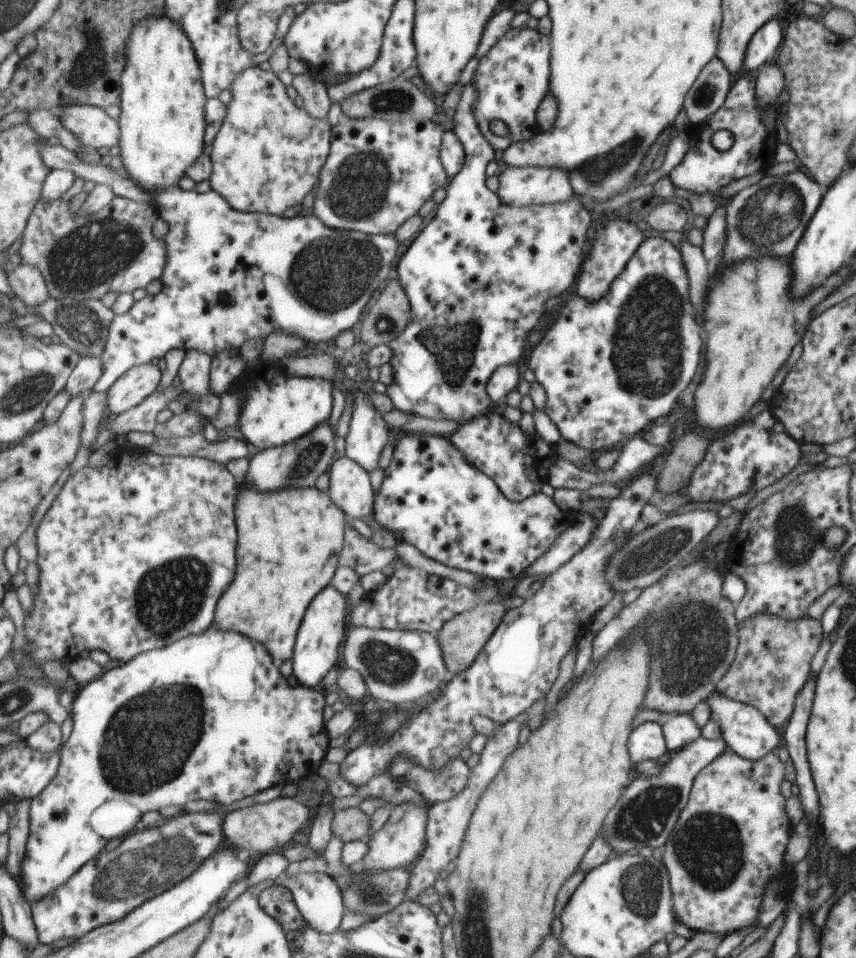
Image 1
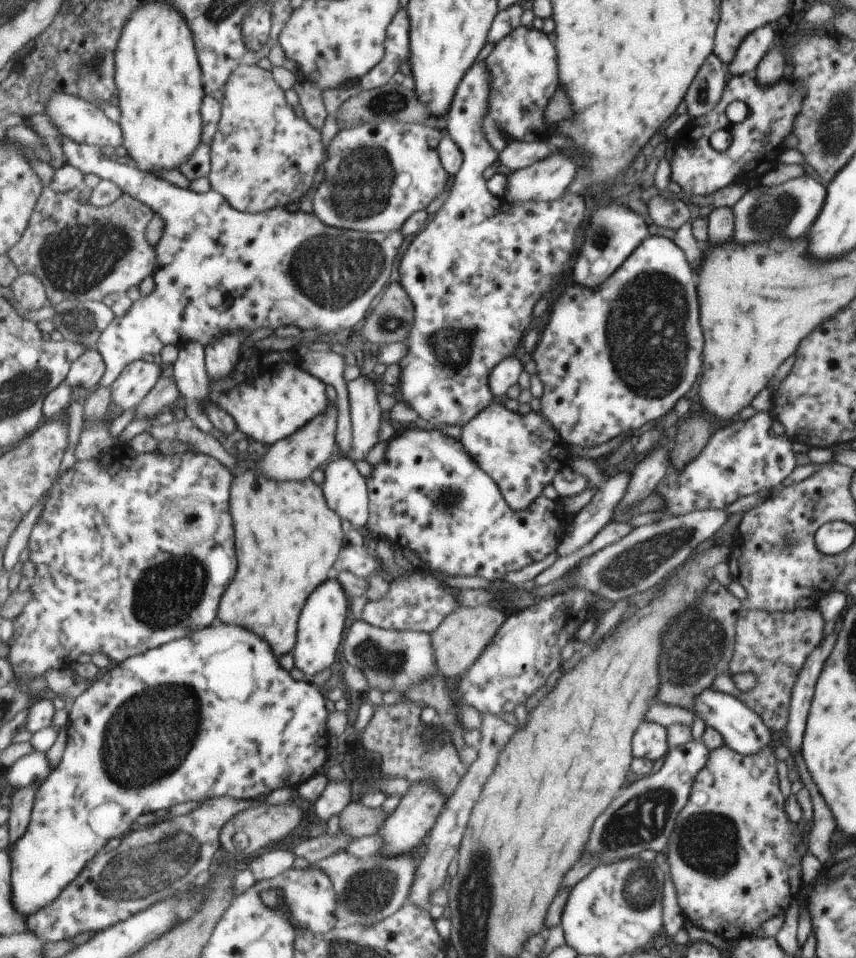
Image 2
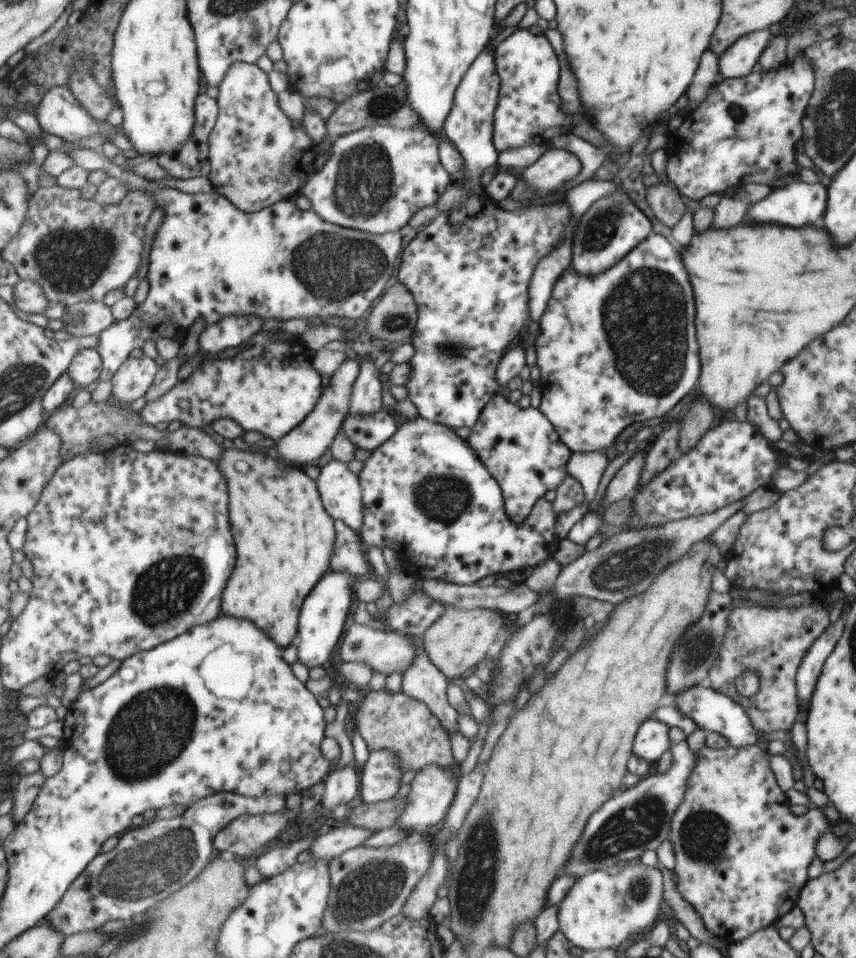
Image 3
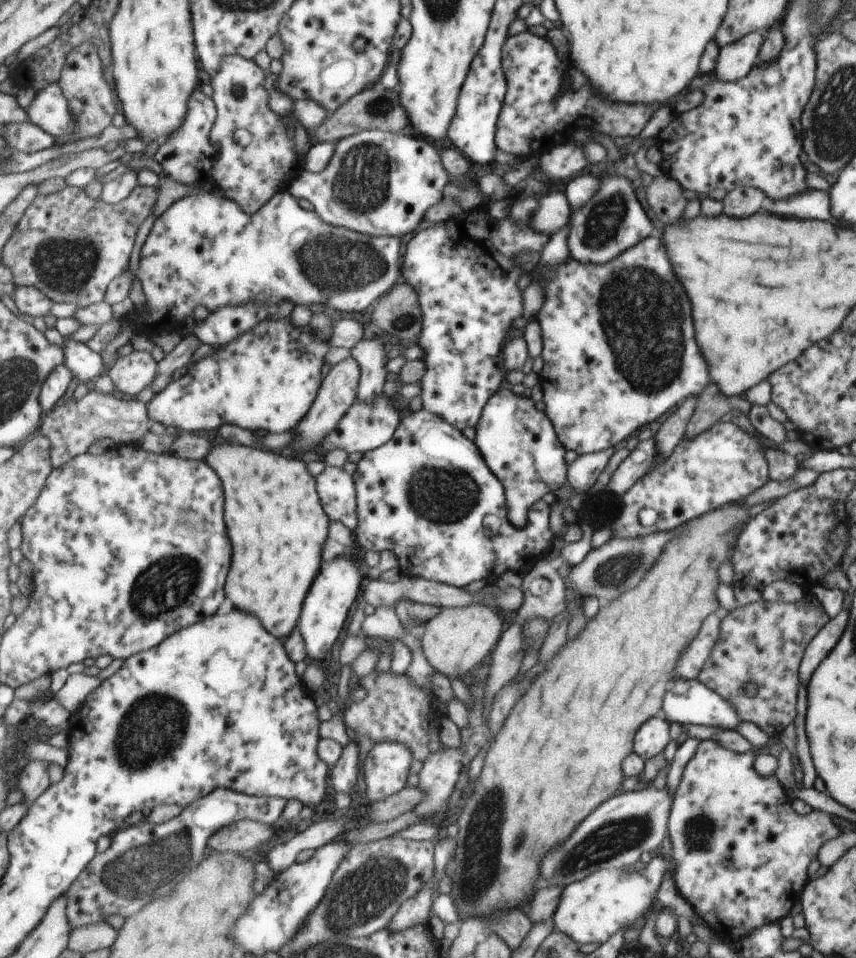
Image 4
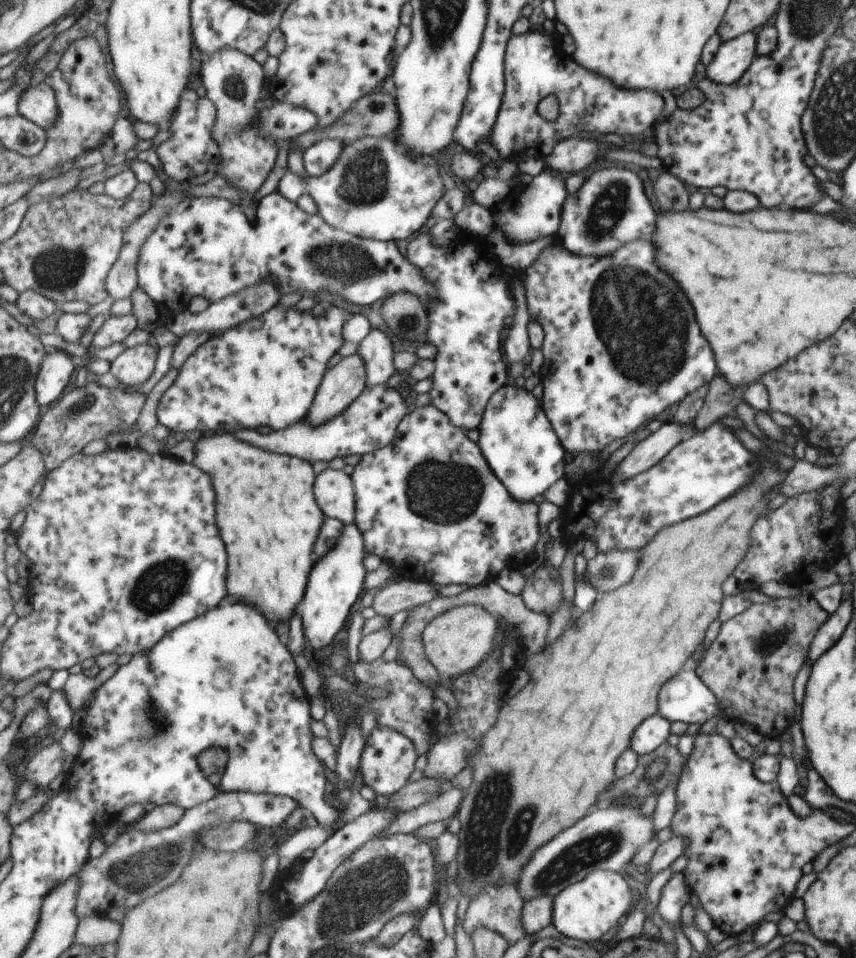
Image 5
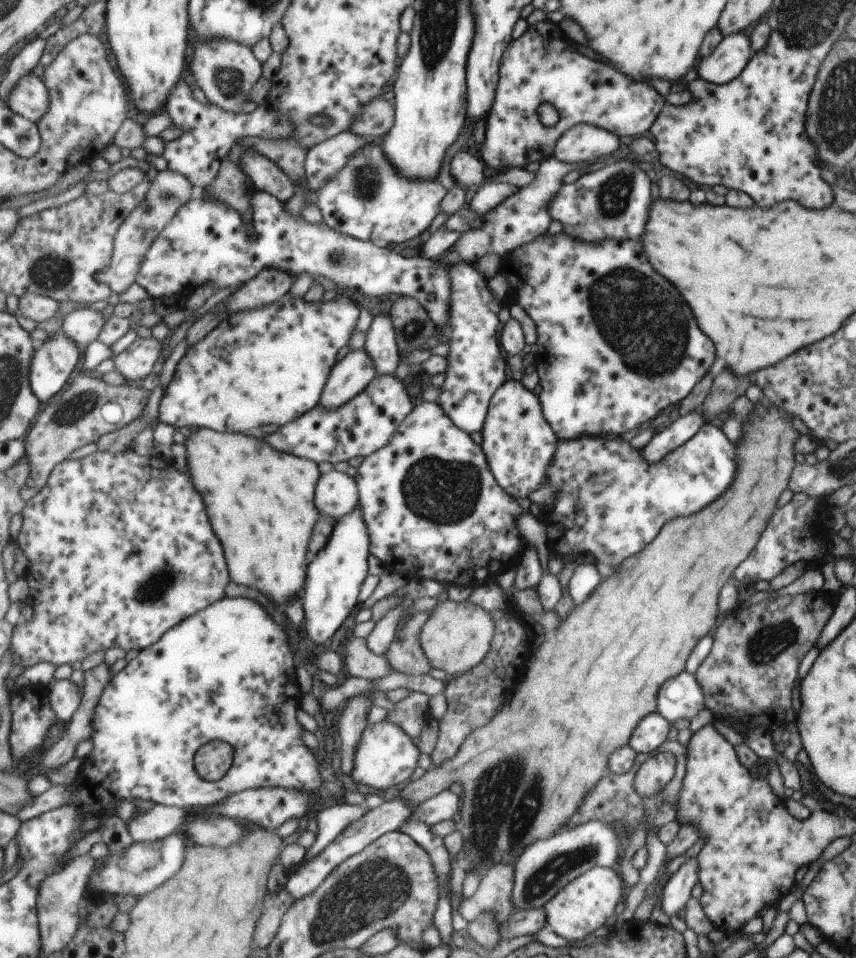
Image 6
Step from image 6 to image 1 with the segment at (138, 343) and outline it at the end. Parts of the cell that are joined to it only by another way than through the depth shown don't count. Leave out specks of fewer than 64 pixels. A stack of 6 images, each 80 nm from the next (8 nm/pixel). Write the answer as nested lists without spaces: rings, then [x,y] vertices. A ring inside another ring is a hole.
[[[156,362],[137,365],[128,370],[108,390],[108,408],[116,415],[135,408],[157,390],[161,370]]]

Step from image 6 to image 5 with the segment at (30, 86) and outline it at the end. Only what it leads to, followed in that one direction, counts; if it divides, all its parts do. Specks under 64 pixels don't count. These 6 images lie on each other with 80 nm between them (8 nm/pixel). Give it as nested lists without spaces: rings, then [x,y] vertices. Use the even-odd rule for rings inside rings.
[[[47,80],[38,86],[29,86],[20,97],[19,114],[44,130],[53,128],[59,118],[55,88]]]

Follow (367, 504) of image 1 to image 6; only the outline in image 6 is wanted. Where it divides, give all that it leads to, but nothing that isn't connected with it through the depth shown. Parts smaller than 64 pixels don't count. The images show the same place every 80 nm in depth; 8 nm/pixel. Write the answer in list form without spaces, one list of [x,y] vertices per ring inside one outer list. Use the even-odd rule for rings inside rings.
[[[331,471],[323,474],[320,483],[317,484],[317,508],[321,508],[324,516],[337,520],[352,515],[359,507],[360,493],[356,480],[347,476],[345,472]]]

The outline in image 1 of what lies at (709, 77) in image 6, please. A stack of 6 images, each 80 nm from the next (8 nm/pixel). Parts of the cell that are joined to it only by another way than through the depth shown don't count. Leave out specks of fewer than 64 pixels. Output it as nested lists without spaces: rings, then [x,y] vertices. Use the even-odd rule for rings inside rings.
[[[770,20],[758,28],[747,41],[742,60],[743,70],[755,70],[765,62],[773,61],[773,54],[781,42],[781,28],[776,20]]]

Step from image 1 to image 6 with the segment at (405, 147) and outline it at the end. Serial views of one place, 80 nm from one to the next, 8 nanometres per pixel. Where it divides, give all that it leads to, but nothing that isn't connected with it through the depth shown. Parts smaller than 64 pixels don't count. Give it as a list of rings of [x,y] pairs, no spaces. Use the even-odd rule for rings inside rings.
[[[373,142],[357,150],[347,166],[317,190],[315,196],[324,223],[332,230],[386,247],[387,244],[405,244],[419,236],[429,226],[433,210],[439,210],[445,190],[435,182],[407,180],[389,160],[383,144]],[[258,151],[249,152],[249,156],[241,160],[241,168],[259,192],[273,194],[281,202],[289,202],[297,192],[297,184],[287,176],[287,172]]]

